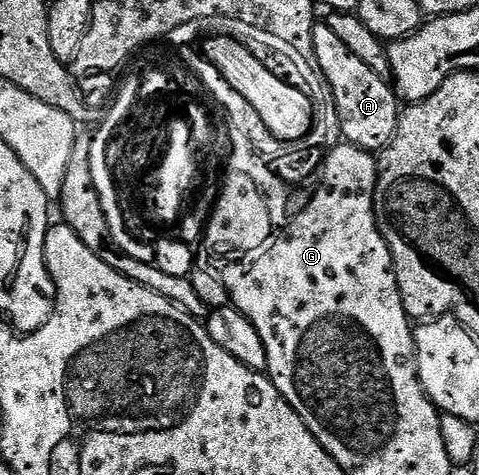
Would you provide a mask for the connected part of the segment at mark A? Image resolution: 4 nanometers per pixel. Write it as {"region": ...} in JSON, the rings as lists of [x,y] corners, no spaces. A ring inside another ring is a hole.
{"region":[[[325,24],[315,25],[312,48],[316,56],[317,73],[326,81],[335,100],[343,139],[361,150],[381,152],[392,140],[398,127],[400,99],[390,82],[380,80],[368,64],[363,64]]]}

